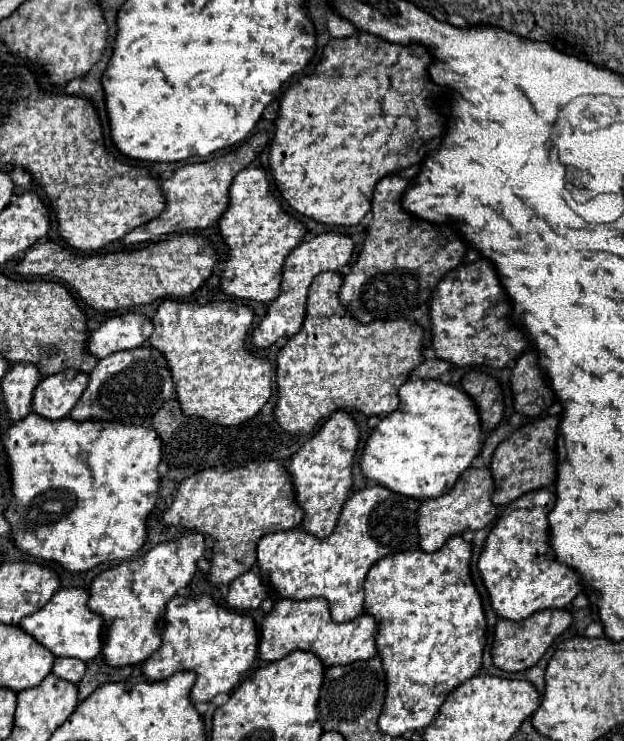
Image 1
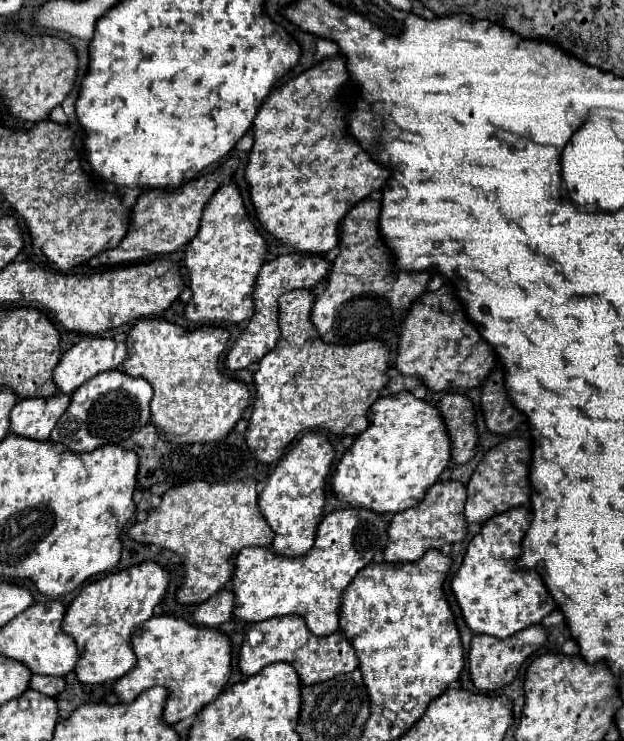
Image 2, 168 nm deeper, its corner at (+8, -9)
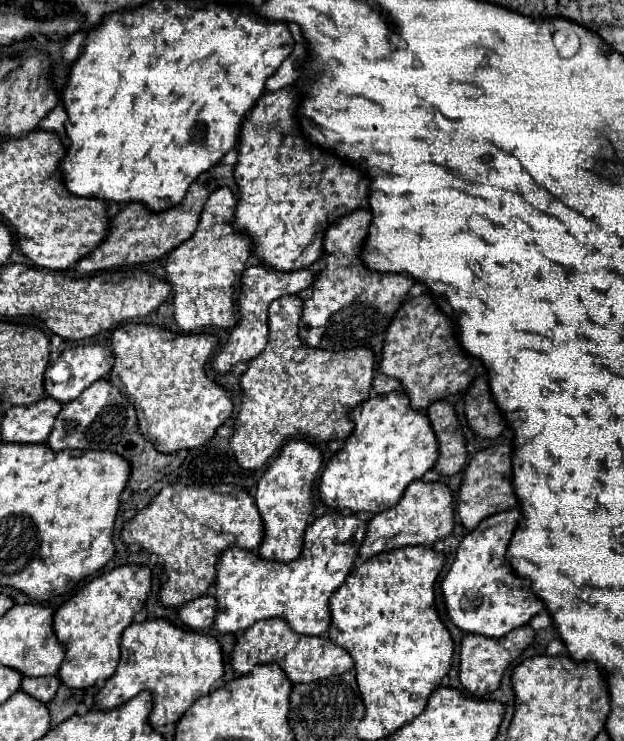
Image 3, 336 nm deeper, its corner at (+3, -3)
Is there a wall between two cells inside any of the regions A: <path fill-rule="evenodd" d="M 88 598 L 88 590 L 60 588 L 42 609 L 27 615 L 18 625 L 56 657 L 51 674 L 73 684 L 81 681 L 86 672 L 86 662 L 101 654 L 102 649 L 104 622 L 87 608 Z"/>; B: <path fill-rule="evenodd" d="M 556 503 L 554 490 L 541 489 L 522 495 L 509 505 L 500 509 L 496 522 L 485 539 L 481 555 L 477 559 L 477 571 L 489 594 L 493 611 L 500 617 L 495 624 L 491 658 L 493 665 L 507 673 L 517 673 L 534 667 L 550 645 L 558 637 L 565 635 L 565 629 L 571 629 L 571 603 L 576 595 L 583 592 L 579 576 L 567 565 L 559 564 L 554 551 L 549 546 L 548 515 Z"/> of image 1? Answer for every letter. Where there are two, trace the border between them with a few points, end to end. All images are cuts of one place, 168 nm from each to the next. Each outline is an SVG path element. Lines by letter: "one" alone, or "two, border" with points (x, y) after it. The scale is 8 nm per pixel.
A: two, border (56, 658), (58, 656), (67, 656), (79, 658), (85, 662)
B: two, border (569, 609), (567, 607), (542, 608), (523, 620), (500, 618)

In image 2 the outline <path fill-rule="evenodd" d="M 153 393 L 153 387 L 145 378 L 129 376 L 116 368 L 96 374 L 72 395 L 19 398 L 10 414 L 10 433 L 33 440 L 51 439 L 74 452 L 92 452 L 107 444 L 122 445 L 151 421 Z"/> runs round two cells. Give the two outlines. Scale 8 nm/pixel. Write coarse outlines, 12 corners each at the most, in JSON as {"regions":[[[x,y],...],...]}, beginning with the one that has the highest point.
{"regions":[[[120,368],[72,393],[50,439],[122,445],[151,421],[153,387]],[[71,395],[19,398],[10,433],[50,439]]]}

